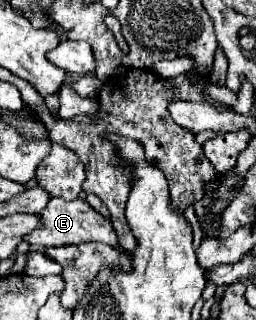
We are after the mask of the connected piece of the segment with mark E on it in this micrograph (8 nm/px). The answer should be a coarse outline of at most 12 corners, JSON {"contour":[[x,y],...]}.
{"contour":[[53,198],[29,244],[101,242],[119,248],[111,220],[83,198]]}

